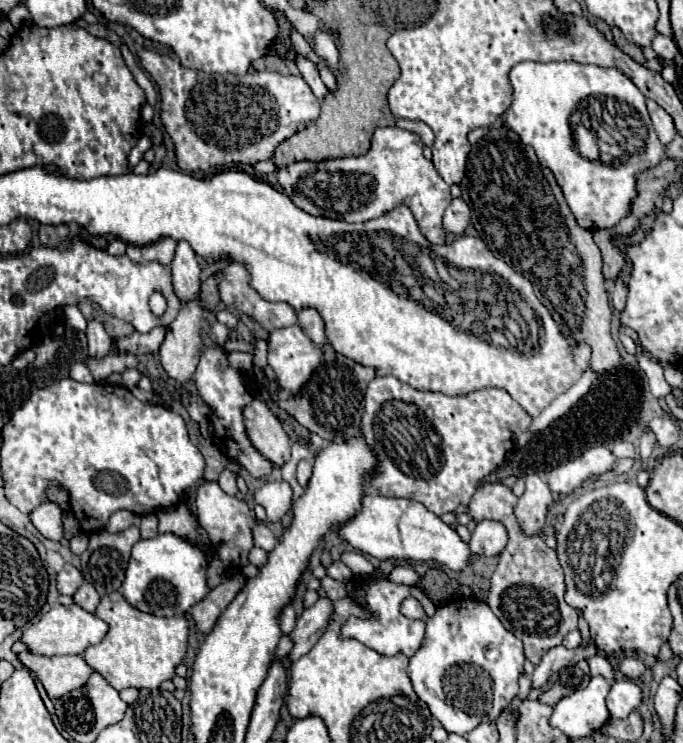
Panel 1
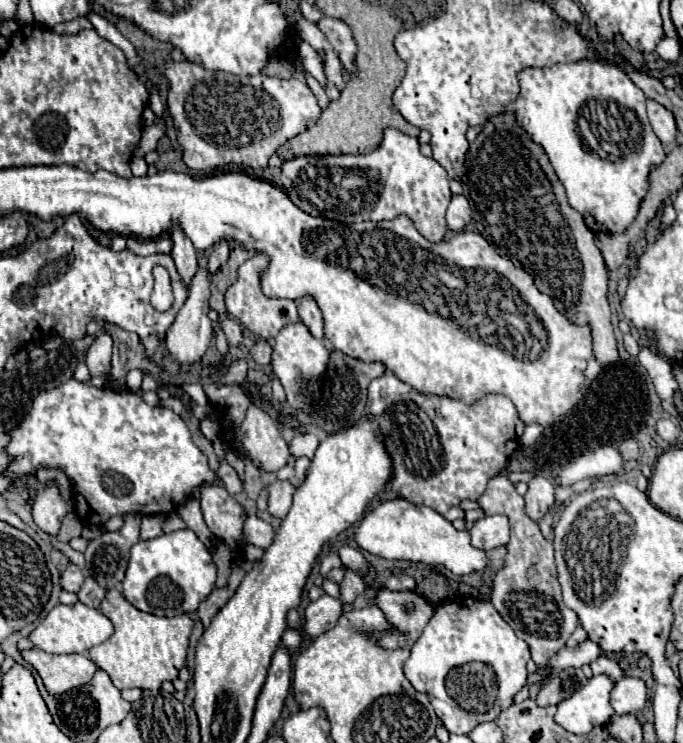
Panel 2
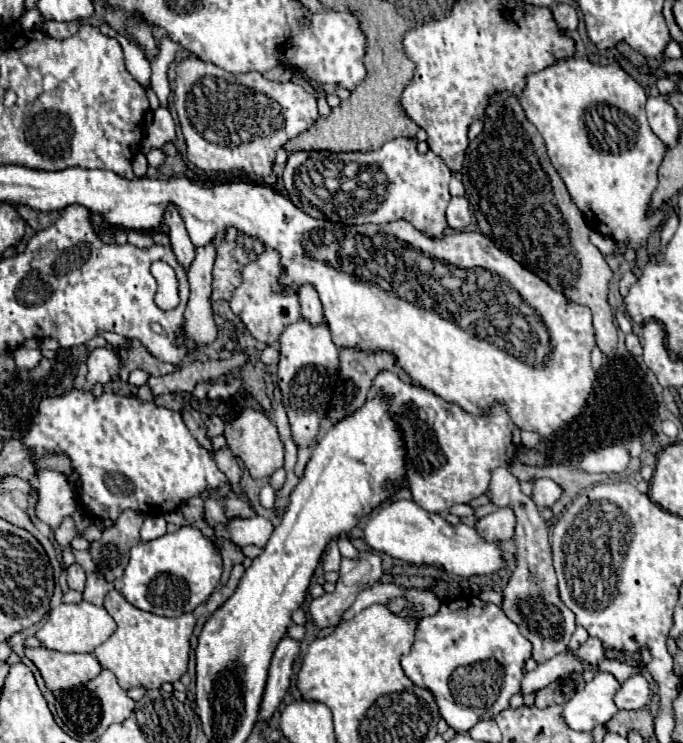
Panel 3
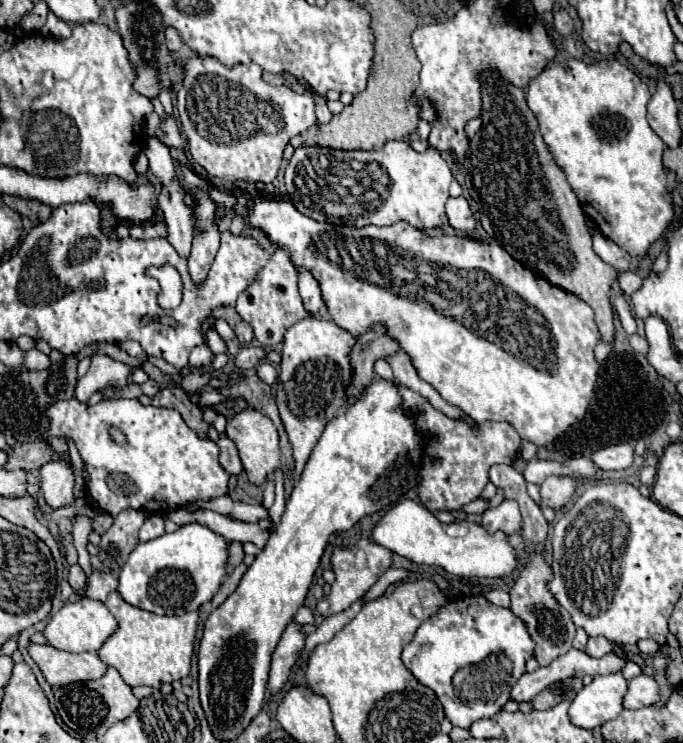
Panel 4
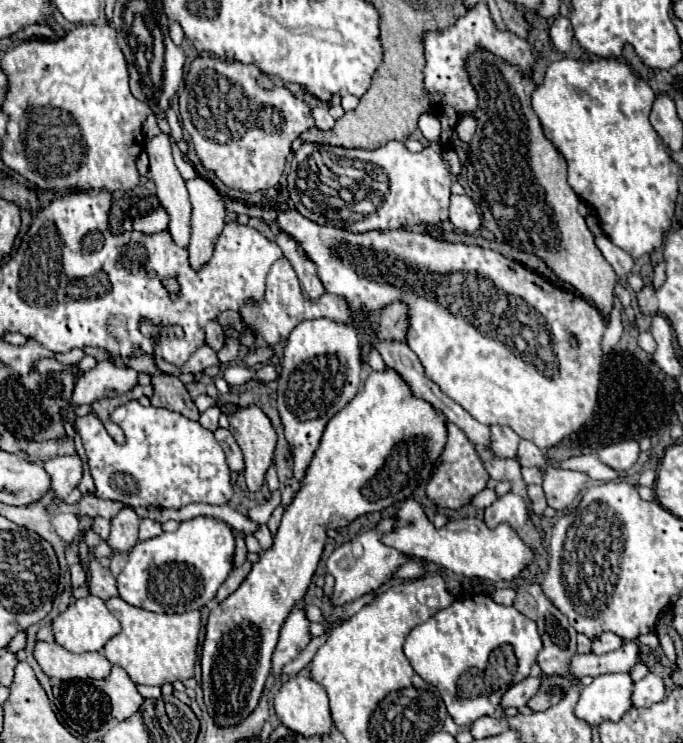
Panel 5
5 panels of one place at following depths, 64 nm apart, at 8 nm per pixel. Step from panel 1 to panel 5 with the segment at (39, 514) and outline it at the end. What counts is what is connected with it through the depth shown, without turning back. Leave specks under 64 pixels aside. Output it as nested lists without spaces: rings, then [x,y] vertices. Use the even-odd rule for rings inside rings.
[[[74,452],[68,456],[56,456],[44,462],[46,472],[52,478],[52,492],[66,498],[82,480],[82,458]]]

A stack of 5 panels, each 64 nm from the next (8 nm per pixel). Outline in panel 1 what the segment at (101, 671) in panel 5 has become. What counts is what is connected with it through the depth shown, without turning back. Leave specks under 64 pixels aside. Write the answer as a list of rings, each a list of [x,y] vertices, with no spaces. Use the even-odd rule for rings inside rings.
[[[24,652],[18,658],[40,678],[52,700],[84,686],[94,672],[82,656],[36,656],[34,652]]]

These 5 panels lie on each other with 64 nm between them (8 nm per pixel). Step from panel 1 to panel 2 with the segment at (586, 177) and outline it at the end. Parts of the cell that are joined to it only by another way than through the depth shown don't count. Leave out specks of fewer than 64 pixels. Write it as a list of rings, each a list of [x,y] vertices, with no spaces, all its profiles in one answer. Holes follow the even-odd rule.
[[[578,60],[570,64],[554,64],[550,68],[526,68],[518,74],[520,96],[514,104],[518,124],[538,142],[556,170],[560,182],[566,188],[568,202],[584,216],[586,226],[592,232],[618,232],[622,234],[638,216],[640,200],[644,200],[650,188],[650,172],[660,166],[666,154],[660,140],[652,132],[646,116],[644,92],[622,72],[616,64],[602,64],[590,60]],[[584,100],[615,101],[619,106],[636,112],[643,127],[642,142],[636,152],[614,160],[600,160],[596,152],[588,150],[582,142],[576,124],[576,108]]]

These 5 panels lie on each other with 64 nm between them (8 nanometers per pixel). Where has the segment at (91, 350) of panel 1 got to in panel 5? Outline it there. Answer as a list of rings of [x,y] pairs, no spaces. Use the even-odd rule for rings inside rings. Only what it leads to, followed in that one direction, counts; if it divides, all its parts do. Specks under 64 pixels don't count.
[[[98,362],[96,368],[92,368],[90,372],[86,372],[74,386],[74,394],[70,404],[74,406],[82,406],[82,404],[94,404],[100,398],[112,398],[112,396],[120,396],[130,392],[134,386],[138,384],[138,374],[132,368],[120,368],[112,362]]]

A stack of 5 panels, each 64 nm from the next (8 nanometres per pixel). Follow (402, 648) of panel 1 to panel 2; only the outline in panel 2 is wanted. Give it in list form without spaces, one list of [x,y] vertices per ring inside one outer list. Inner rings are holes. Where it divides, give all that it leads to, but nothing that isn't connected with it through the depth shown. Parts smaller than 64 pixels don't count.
[[[380,590],[376,604],[386,614],[388,622],[396,628],[394,632],[376,634],[380,646],[384,648],[412,648],[412,644],[418,640],[420,632],[424,630],[426,622],[432,616],[430,604],[416,592],[390,592]],[[412,604],[412,610],[406,610],[406,606]]]

